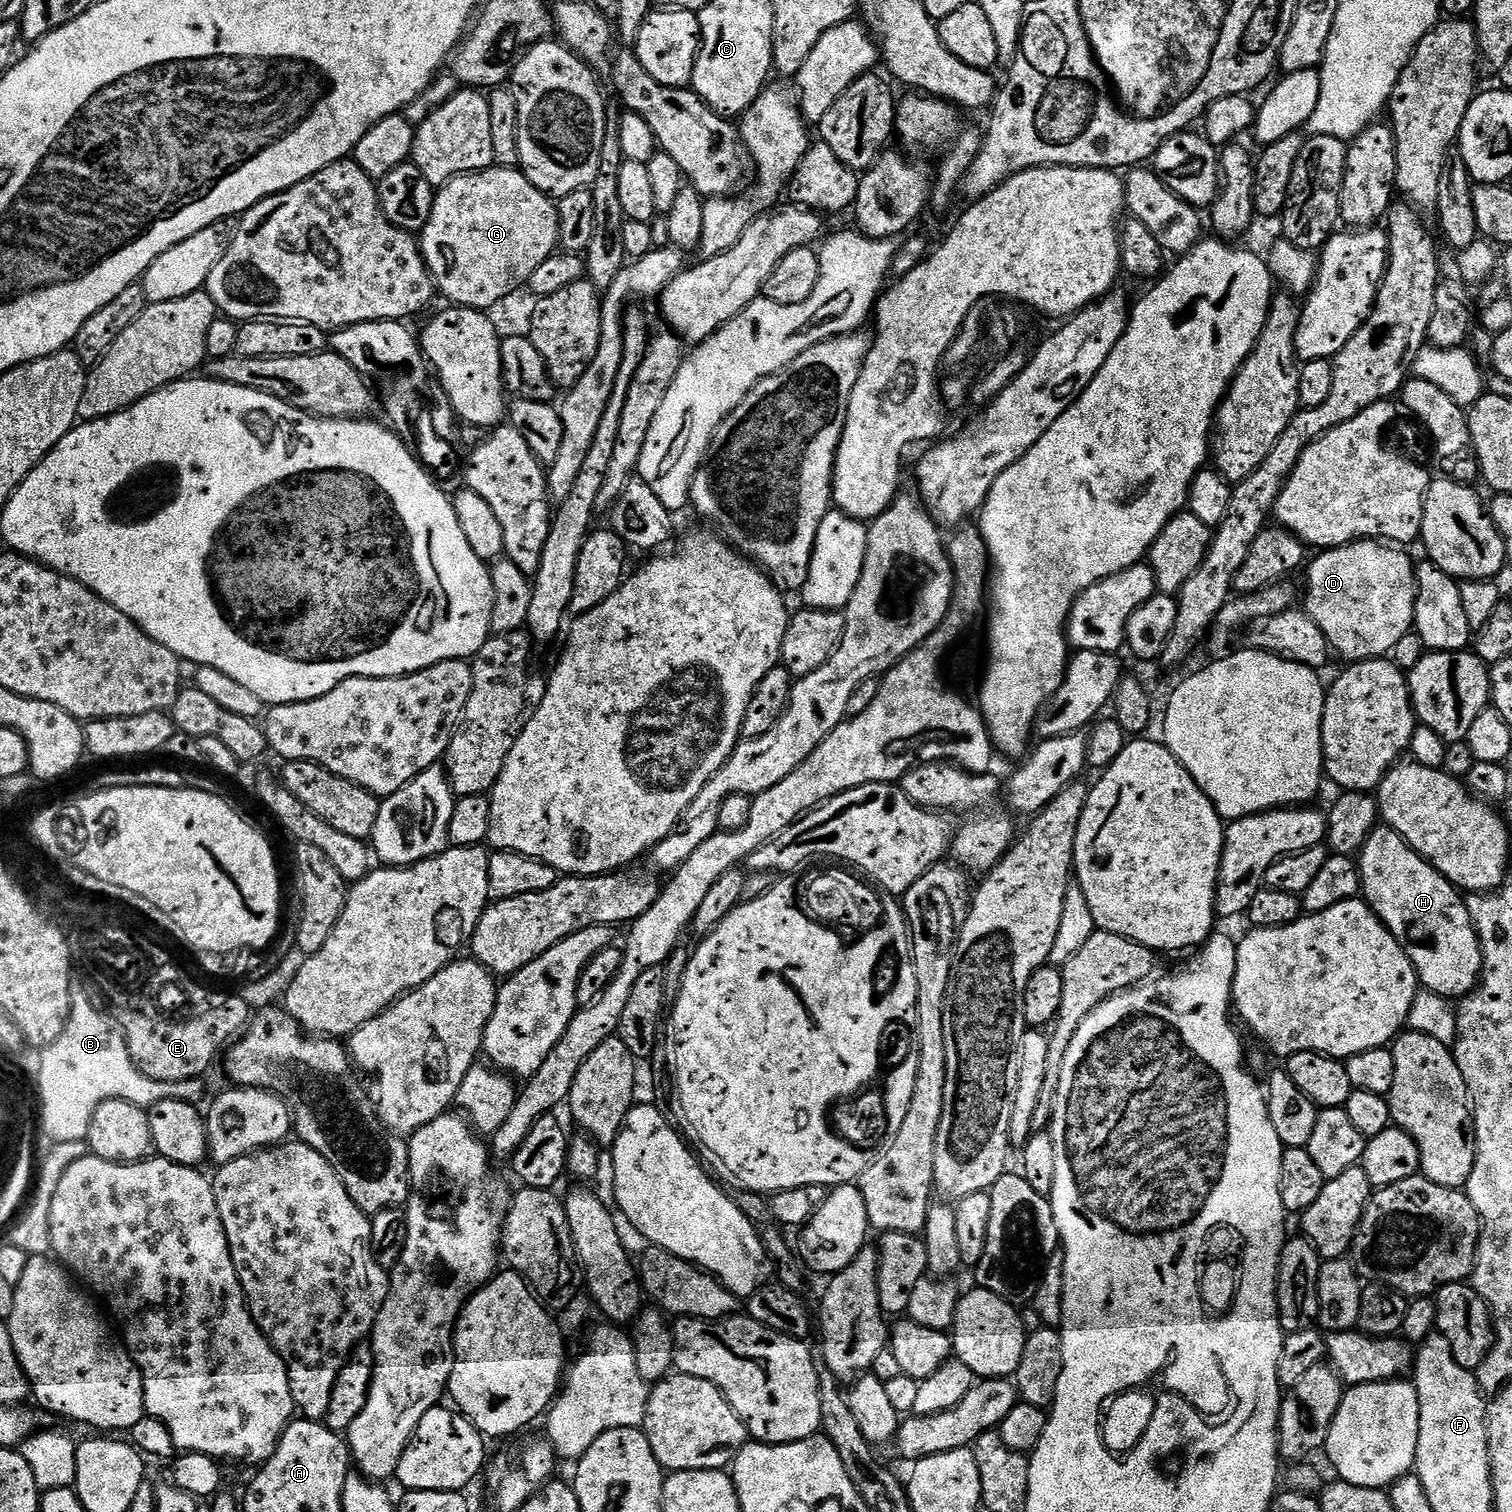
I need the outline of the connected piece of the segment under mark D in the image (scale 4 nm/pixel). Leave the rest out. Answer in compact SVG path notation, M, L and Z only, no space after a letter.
M1356 540L1353 544L1345 544L1342 548L1330 548L1319 553L1320 556L1312 565L1309 563L1308 568L1308 589L1304 592L1303 611L1308 613L1308 617L1314 622L1318 622L1318 626L1322 630L1322 634L1326 638L1329 649L1333 653L1336 652L1342 659L1347 662L1359 662L1362 660L1375 660L1384 658L1391 653L1394 646L1398 646L1402 634L1413 631L1416 622L1416 570L1417 565L1412 564L1412 560L1407 556L1405 549L1400 546L1389 546L1384 542L1375 540Z

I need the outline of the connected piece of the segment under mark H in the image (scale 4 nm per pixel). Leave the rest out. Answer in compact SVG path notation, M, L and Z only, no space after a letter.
M1378 826L1372 831L1358 853L1358 867L1363 899L1372 913L1387 926L1390 934L1394 934L1394 938L1407 948L1417 981L1427 991L1445 998L1463 998L1475 992L1482 979L1484 959L1480 953L1480 937L1472 925L1465 897L1456 887L1387 826Z

